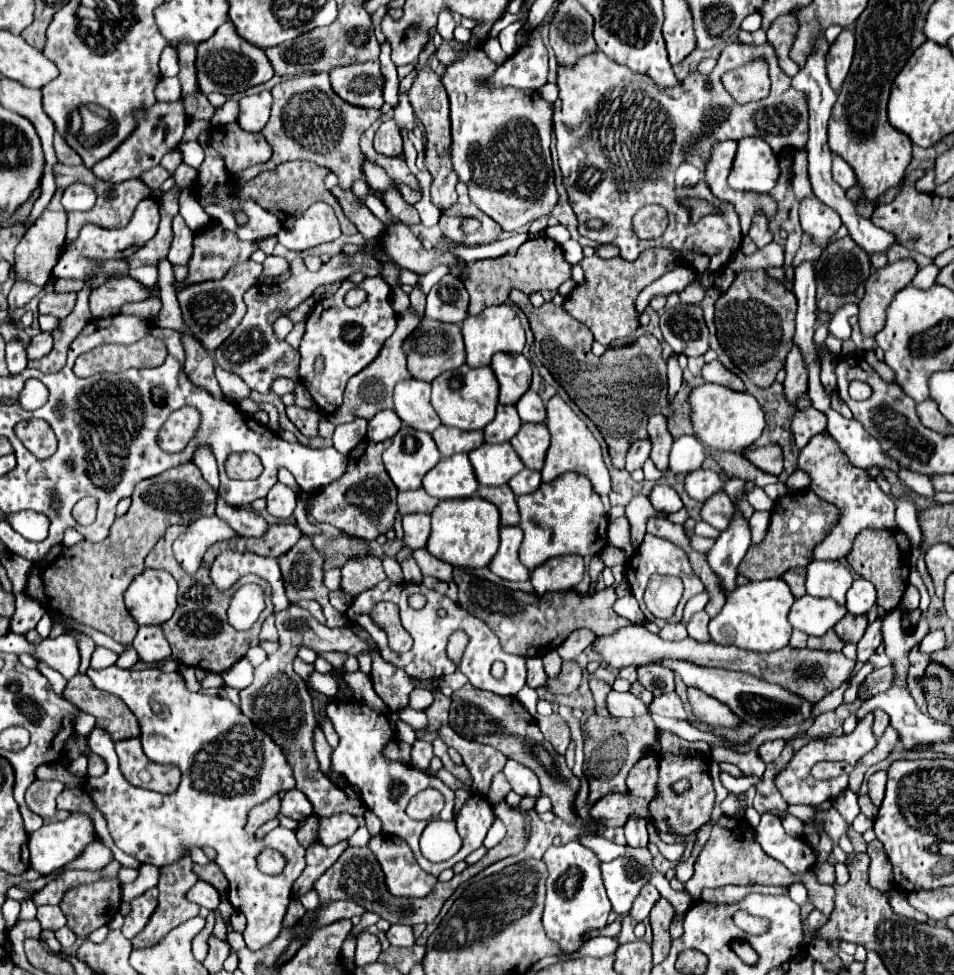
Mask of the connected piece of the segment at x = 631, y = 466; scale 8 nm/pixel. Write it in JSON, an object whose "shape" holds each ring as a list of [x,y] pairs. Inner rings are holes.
{"shape":[[[649,439],[633,441],[629,451],[627,451],[627,465],[625,465],[625,469],[629,473],[635,471],[635,469],[641,469],[643,463],[649,459],[649,451],[651,451],[651,441]]]}

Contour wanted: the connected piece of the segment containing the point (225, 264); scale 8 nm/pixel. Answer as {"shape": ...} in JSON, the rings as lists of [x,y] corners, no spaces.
{"shape":[[[211,221],[211,229],[209,225],[201,227],[199,231],[195,231],[193,235],[193,255],[187,263],[189,275],[185,281],[175,281],[175,291],[193,285],[193,283],[201,283],[201,281],[217,281],[221,277],[225,277],[225,273],[229,269],[233,269],[233,265],[247,261],[253,253],[257,251],[257,241],[241,241],[233,231],[227,231],[219,221]]]}

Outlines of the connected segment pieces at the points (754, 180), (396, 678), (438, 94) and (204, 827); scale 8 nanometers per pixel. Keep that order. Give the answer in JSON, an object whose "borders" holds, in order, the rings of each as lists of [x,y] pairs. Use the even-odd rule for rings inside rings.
{"borders":[[[[745,137],[737,143],[737,157],[729,173],[731,189],[767,193],[775,187],[777,177],[777,157],[761,137]]],[[[373,653],[371,679],[375,693],[383,699],[387,709],[391,709],[391,713],[397,713],[409,705],[409,695],[415,689],[413,679],[403,669],[397,669],[395,665],[383,661],[377,653]]],[[[427,65],[421,69],[421,73],[417,75],[417,79],[411,85],[409,91],[409,101],[411,107],[417,115],[417,119],[423,123],[425,127],[425,135],[427,135],[427,145],[425,145],[425,167],[429,169],[429,173],[433,175],[433,183],[431,183],[431,201],[445,211],[449,205],[453,205],[457,201],[457,193],[455,193],[455,185],[459,183],[457,173],[453,171],[451,165],[451,155],[449,155],[449,143],[451,143],[451,127],[449,127],[449,97],[445,93],[445,87],[441,85],[441,77],[437,73],[433,73]]],[[[113,665],[101,671],[87,669],[87,675],[93,683],[97,683],[99,689],[121,697],[125,705],[133,711],[141,727],[141,743],[143,743],[143,751],[147,759],[165,763],[165,765],[173,763],[181,769],[181,775],[183,775],[179,789],[171,795],[137,789],[121,775],[119,759],[115,755],[111,735],[103,729],[91,731],[88,739],[89,747],[92,752],[107,761],[107,769],[105,775],[101,777],[87,775],[83,789],[93,801],[95,809],[107,819],[107,827],[115,845],[127,855],[139,859],[141,863],[151,863],[155,867],[177,863],[193,847],[199,847],[199,849],[213,847],[217,851],[215,863],[223,867],[223,873],[229,879],[229,901],[237,911],[241,911],[247,917],[247,929],[243,931],[247,947],[255,951],[269,945],[269,941],[273,941],[281,931],[281,919],[287,913],[287,905],[291,901],[291,885],[305,867],[305,847],[299,845],[295,831],[289,831],[285,827],[275,827],[273,831],[269,831],[265,839],[255,841],[255,837],[245,835],[243,825],[247,819],[247,811],[253,805],[259,805],[261,801],[267,801],[271,795],[277,795],[281,791],[289,791],[295,787],[293,771],[287,769],[285,755],[281,753],[281,749],[269,739],[267,733],[255,727],[251,719],[245,717],[241,709],[235,707],[229,699],[203,695],[203,693],[191,693],[185,687],[185,679],[178,671],[161,673],[157,667],[135,671],[135,669],[119,669],[117,665]],[[263,849],[275,849],[285,855],[287,865],[279,875],[265,875],[257,869],[257,855]]]]}

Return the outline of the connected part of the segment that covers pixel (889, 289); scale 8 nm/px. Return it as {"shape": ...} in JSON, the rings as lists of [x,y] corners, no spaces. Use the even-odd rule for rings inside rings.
{"shape":[[[901,259],[871,273],[865,285],[865,297],[859,303],[859,327],[865,337],[875,337],[883,329],[887,305],[897,291],[913,281],[915,273],[917,263],[913,259]]]}

